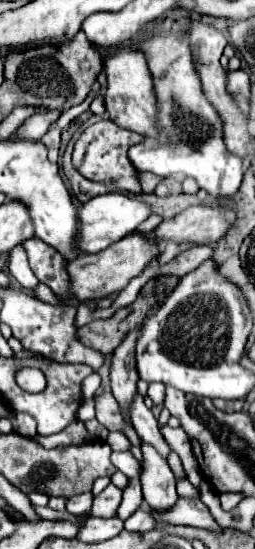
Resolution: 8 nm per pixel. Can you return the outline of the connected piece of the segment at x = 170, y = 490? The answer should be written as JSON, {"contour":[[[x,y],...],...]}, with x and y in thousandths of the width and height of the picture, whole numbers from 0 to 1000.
{"contour":[[[557,809],[565,827],[565,860],[557,860],[557,900],[565,914],[588,922],[596,933],[643,936],[659,933],[690,914],[690,874],[682,863],[635,831],[588,816],[588,809]]]}

